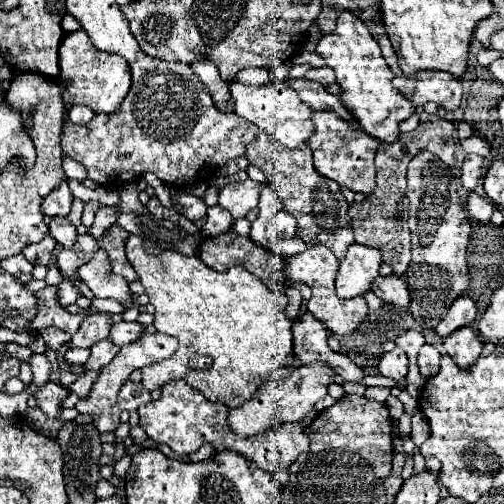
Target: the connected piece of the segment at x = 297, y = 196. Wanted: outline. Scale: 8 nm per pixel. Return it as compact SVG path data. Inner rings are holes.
M263 131L247 145L245 157L251 165L259 167L269 185L279 193L279 199L283 201L285 211L289 211L297 219L297 237L311 245L325 245L331 249L331 253L341 261L345 259L347 247L355 243L351 219L347 215L349 203L339 191L339 185L323 175L319 175L313 169L311 149L309 145L301 145L297 149L283 149L277 143L273 143Z

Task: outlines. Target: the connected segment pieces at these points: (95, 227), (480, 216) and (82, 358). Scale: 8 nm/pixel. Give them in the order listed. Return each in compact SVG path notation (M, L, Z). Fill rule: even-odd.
M99 207L99 211L95 213L95 221L89 229L89 235L93 235L95 239L101 239L103 233L117 223L117 213L119 213L119 207Z
M469 193L469 199L467 199L467 211L469 211L471 219L475 219L475 221L479 221L479 223L487 223L487 221L491 219L493 205L489 203L487 197L477 195L477 193Z
M73 347L65 353L65 359L71 361L71 363L85 363L89 359L91 351L89 349L81 349L81 347Z

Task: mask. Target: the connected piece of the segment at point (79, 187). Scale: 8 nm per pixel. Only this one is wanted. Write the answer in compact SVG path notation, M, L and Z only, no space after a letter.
M69 179L69 187L71 187L71 193L85 203L99 203L99 205L119 203L119 191L115 191L115 189L105 189L105 187L87 189L87 187L83 187L83 183L73 181L73 179Z

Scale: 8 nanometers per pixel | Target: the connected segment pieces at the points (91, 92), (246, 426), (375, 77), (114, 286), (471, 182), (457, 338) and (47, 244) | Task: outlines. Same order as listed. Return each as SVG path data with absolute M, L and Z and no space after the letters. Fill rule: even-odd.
M83 29L65 35L59 47L59 69L61 69L59 79L65 85L63 101L69 107L87 105L95 113L115 113L131 87L131 73L127 61L119 55L97 51Z
M311 363L311 365L301 365L297 367L289 377L279 377L263 383L253 399L245 401L241 407L229 411L227 423L231 431L239 437L253 437L263 431L269 431L271 427L279 427L283 423L299 423L311 409L313 405L327 395L327 385L333 381L335 373L323 365L323 363Z
M343 11L337 19L337 31L333 35L323 35L315 51L325 59L325 65L335 71L337 85L341 87L341 103L349 109L359 127L367 135L375 137L379 145L395 143L395 139L401 135L399 123L409 119L415 113L415 107L413 103L407 103L397 89L393 89L391 79L395 75L387 67L381 47L365 23L353 13Z
M99 247L95 251L95 255L91 257L91 261L85 263L83 267L79 267L77 277L93 291L95 297L99 297L99 299L115 299L125 309L129 309L133 305L129 283L123 277L113 275L109 263L111 261L107 259L107 253Z
M470 154L467 161L463 163L463 175L461 175L461 183L466 190L472 191L477 185L477 179L483 177L485 171L485 159L476 154Z
M461 327L459 331L453 331L453 335L443 339L443 349L453 359L453 363L457 363L459 369L469 369L473 367L475 359L479 359L483 341L471 327Z
M45 235L45 239L41 243L27 245L23 249L23 257L31 265L49 265L49 261L53 257L53 249L55 249L55 239L51 235Z

